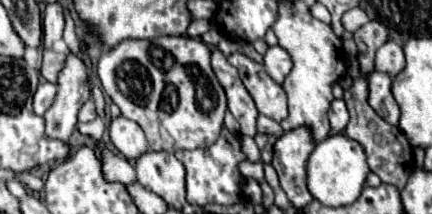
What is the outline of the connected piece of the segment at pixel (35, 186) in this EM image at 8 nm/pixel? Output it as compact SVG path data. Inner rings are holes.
M22 172L20 175L16 175L16 177L32 191L40 191L40 189L42 189L42 180L32 175L30 172ZM36 181L38 181L38 183L36 183Z

